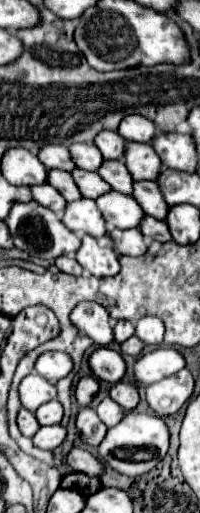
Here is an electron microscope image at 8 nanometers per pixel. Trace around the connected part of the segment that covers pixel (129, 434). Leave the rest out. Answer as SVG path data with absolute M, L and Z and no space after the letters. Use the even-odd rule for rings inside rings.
M136 412L126 414L120 424L110 428L98 448L100 460L126 476L140 476L150 472L166 456L166 452L168 452L168 428L164 420L154 414L136 414Z

